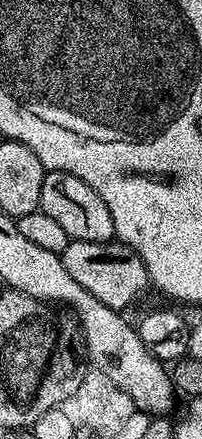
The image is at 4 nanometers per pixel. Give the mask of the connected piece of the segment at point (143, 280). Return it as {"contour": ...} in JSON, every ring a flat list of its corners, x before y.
{"contour":[[70,241,67,249,63,249,61,254,63,266,67,268,67,273,91,293,91,297,99,297,103,305,111,309,124,312,125,307,129,307,145,290,150,290,149,273,143,261,135,253,135,249,128,247,126,243,120,241,110,241,100,243,99,241]]}

